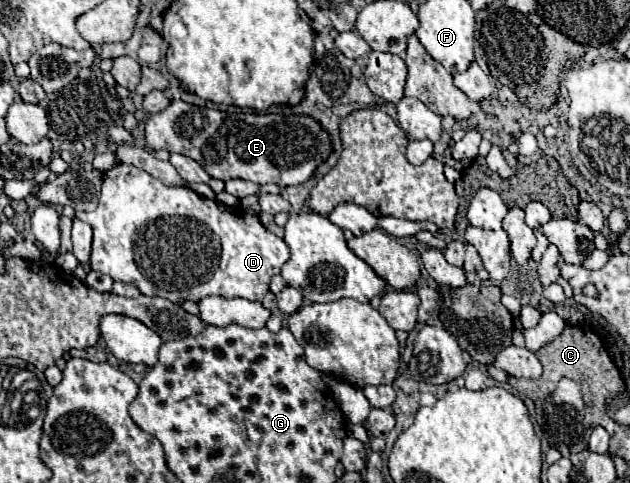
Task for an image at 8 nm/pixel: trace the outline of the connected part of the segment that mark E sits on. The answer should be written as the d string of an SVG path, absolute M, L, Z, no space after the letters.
M172 101L164 111L148 117L146 121L146 143L150 149L166 149L170 153L182 153L198 161L206 173L214 179L246 179L256 185L278 183L278 185L300 185L316 175L316 169L332 155L330 133L310 115L256 115L256 113L224 113L208 107L188 105L184 101Z

